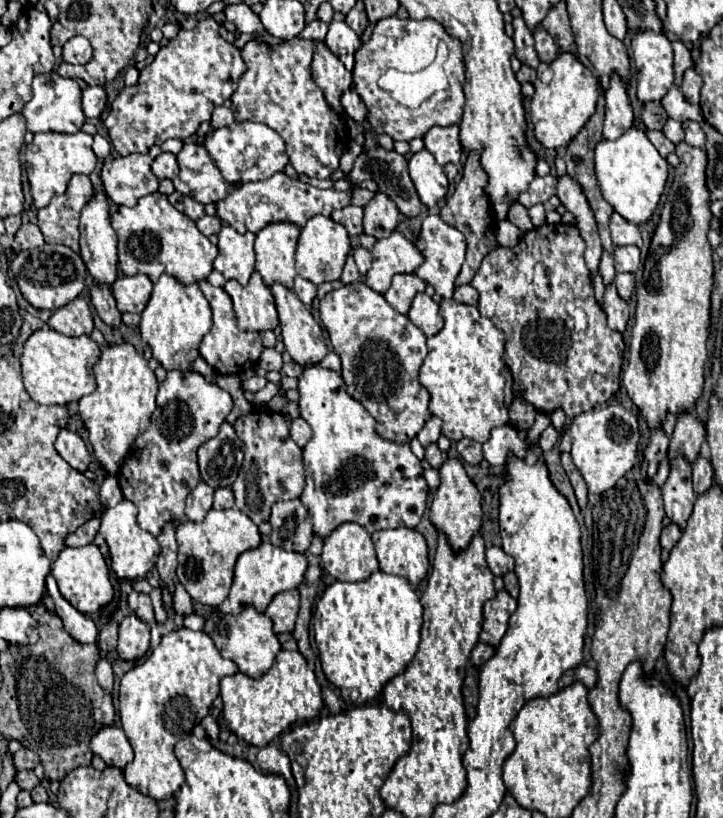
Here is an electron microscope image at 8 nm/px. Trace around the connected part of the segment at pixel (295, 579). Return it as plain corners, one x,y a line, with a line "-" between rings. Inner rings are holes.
264,540
260,546
256,546
252,550
246,550
238,556
236,568
234,568
232,590
230,590
226,602
222,602
218,606
218,610
236,614
236,612
240,612
242,606
252,604
256,610
264,612
266,606
270,604
270,600
274,598
274,594
300,586
300,582
304,580
306,568
308,568
308,560
306,560
304,554
288,552
284,548
274,546
270,540

